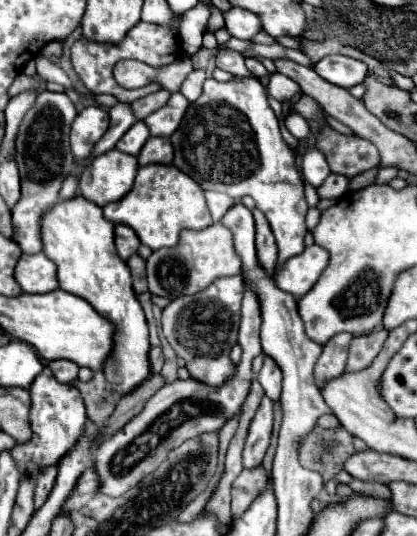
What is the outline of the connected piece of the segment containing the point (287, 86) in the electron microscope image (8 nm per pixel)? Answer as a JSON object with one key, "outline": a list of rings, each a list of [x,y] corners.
{"outline":[[[272,73],[270,83],[268,83],[268,93],[282,103],[282,101],[292,99],[296,93],[300,93],[300,89],[298,89],[298,83],[292,81],[290,77],[280,75],[280,73]]]}

